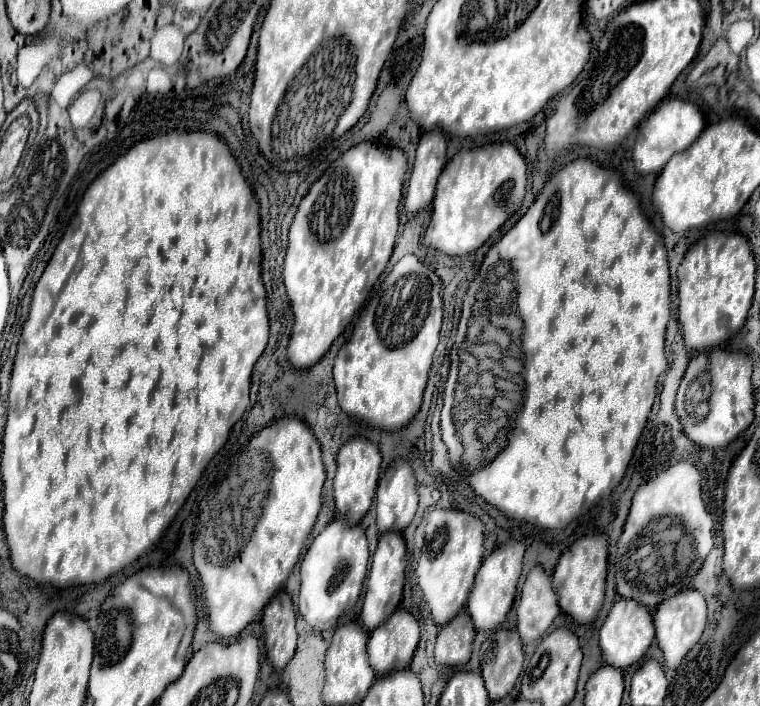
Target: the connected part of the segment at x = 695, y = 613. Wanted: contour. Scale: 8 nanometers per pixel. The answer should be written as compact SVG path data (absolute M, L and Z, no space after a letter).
M695 589L681 591L673 599L667 599L665 603L661 603L661 607L657 607L657 611L653 615L653 623L657 629L657 643L665 655L665 663L671 669L675 669L675 667L679 667L683 657L693 649L693 645L699 641L699 637L705 629L707 603L705 603L703 595Z

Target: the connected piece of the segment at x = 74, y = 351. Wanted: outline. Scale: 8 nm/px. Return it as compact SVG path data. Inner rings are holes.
M111 165L85 191L75 219L67 227L63 239L53 251L53 257L35 287L29 319L23 325L23 333L21 333L21 341L13 365L13 375L11 375L9 415L5 423L3 449L1 449L1 479L3 479L3 503L5 503L3 529L11 551L11 565L25 579L43 585L53 585L59 589L101 583L111 575L123 571L127 565L131 565L135 559L139 559L149 547L153 547L159 541L163 531L175 519L177 511L181 509L181 505L185 503L193 487L197 485L207 463L227 443L231 427L243 417L249 405L251 371L255 361L261 357L269 337L267 307L265 303L261 303L261 299L265 299L265 291L261 291L263 283L253 283L253 287L249 287L249 307L245 307L245 315L241 315L241 323L237 323L237 315L233 315L233 327L225 327L225 339L221 339L221 371L217 371L217 383L213 383L213 387L201 387L201 391L197 391L197 401L189 401L189 395L195 395L197 381L199 381L199 365L207 349L207 343L201 337L201 319L207 319L205 305L201 307L199 299L189 299L189 295L173 295L173 329L141 329L141 299L137 299L137 295L133 295L129 287L125 287L125 275L129 275L129 267L121 267L121 263L111 263L105 257L105 247L109 247L109 239L117 239L117 231L121 231L121 195L117 195L117 187L121 187L121 175L117 175L117 167ZM187 401L197 403L197 407L185 407Z

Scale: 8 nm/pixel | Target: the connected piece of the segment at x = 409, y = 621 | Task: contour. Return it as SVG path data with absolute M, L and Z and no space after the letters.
M399 609L369 635L369 663L379 677L391 671L407 669L411 665L417 643L419 623L411 613Z

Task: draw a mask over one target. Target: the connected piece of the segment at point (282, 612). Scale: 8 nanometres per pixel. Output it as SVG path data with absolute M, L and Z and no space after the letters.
M283 589L265 607L261 623L265 629L267 659L275 671L283 671L291 661L297 645L295 609L291 597Z

